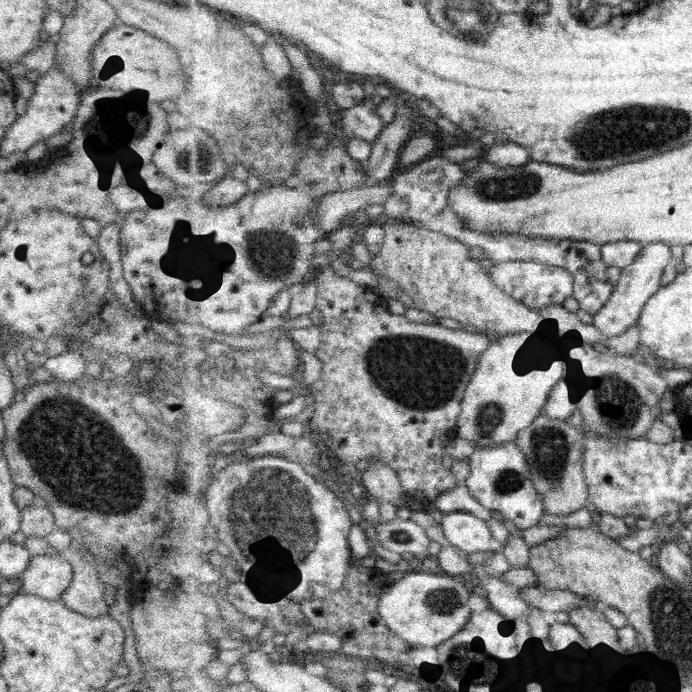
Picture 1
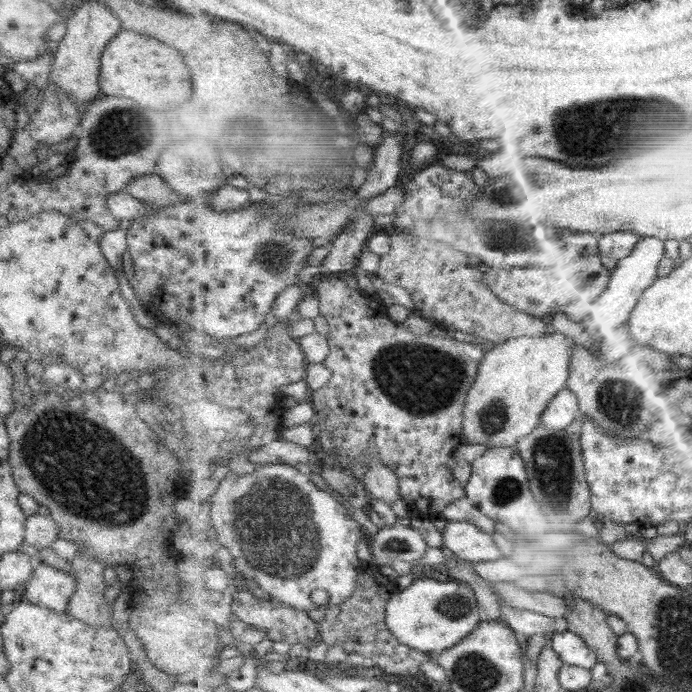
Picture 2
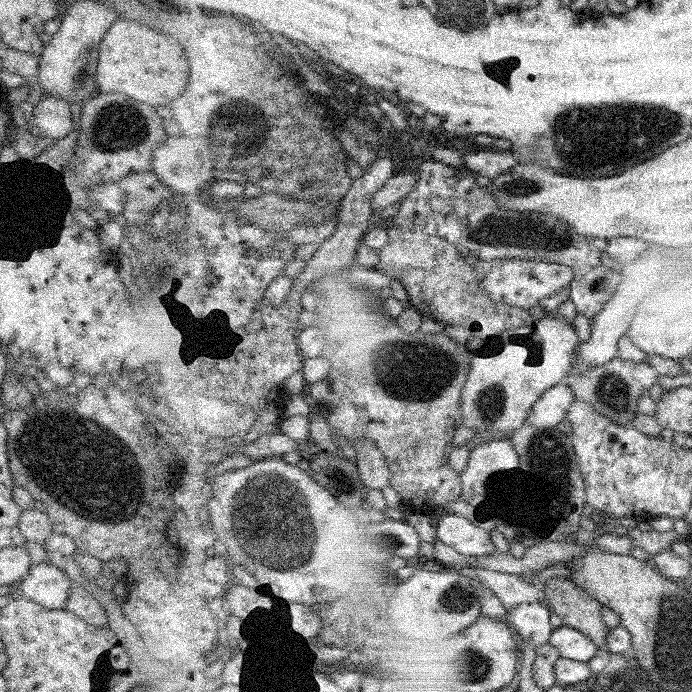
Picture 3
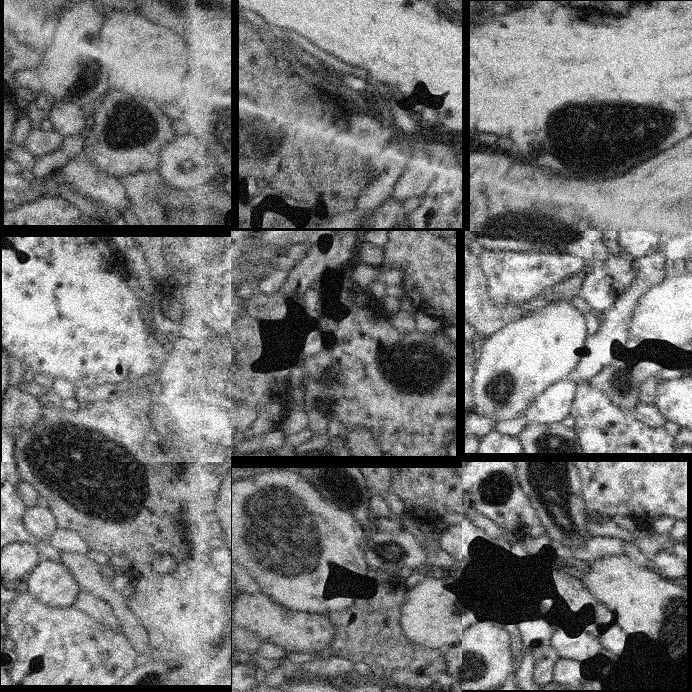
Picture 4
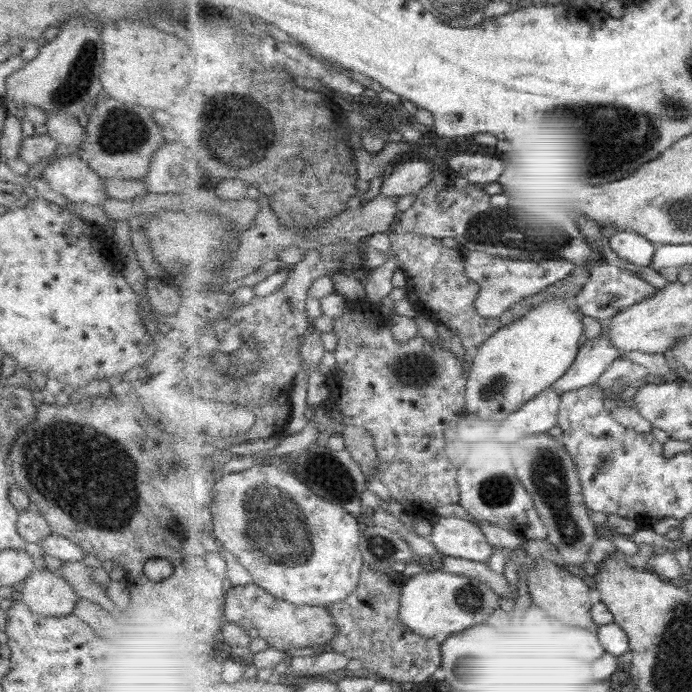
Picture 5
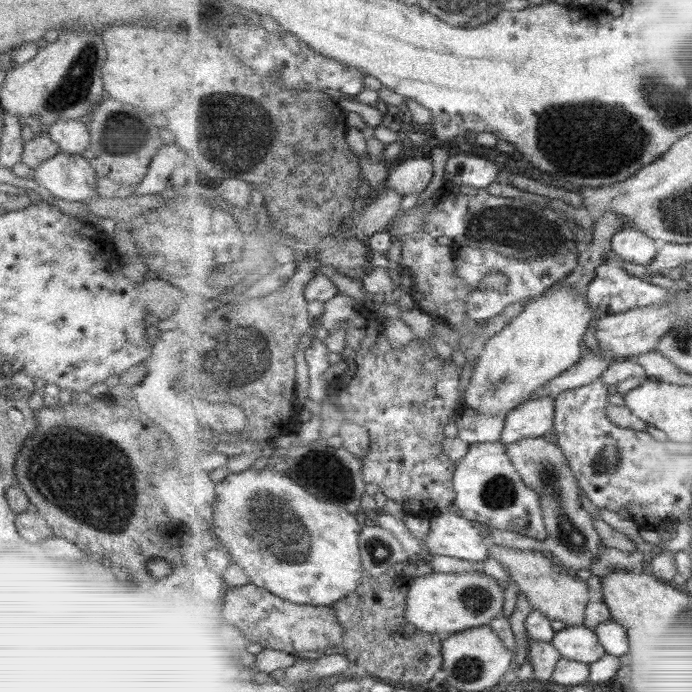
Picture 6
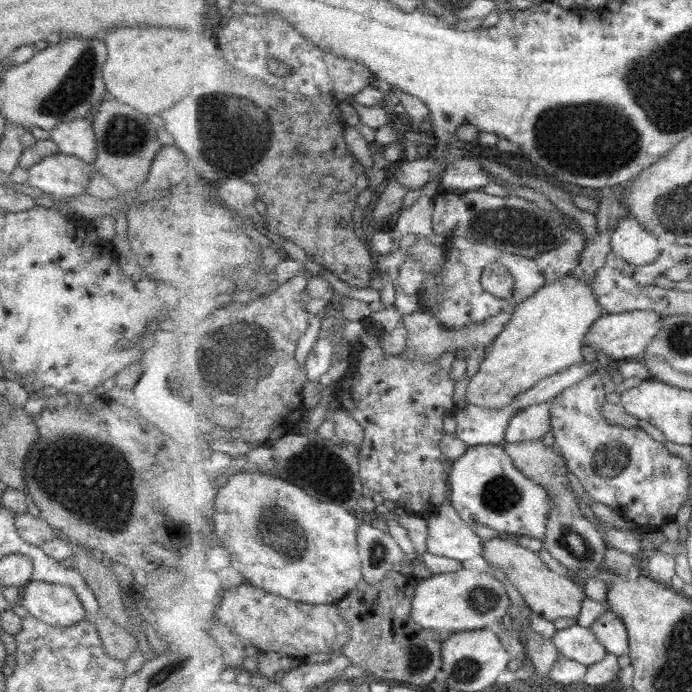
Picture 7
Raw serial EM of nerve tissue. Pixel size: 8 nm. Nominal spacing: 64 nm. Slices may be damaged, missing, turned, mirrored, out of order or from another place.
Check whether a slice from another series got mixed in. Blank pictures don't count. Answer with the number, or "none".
none

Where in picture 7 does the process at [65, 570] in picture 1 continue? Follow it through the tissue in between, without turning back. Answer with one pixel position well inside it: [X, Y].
[56, 605]

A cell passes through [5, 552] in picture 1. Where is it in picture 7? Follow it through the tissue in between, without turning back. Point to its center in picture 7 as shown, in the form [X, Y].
[13, 571]

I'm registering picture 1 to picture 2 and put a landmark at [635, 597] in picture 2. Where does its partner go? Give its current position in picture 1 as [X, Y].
[631, 590]

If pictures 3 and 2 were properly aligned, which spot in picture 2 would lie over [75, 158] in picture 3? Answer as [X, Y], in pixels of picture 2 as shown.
[79, 165]

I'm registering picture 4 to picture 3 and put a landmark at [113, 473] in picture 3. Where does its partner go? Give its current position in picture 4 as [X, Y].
[119, 468]

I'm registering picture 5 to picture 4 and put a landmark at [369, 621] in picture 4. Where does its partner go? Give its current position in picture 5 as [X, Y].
[363, 613]

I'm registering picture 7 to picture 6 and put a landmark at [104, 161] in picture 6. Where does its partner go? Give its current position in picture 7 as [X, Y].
[104, 161]

